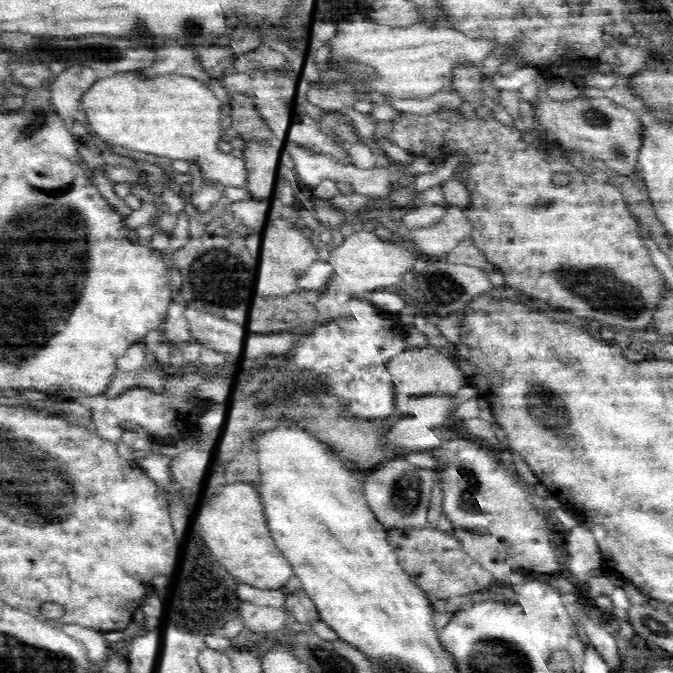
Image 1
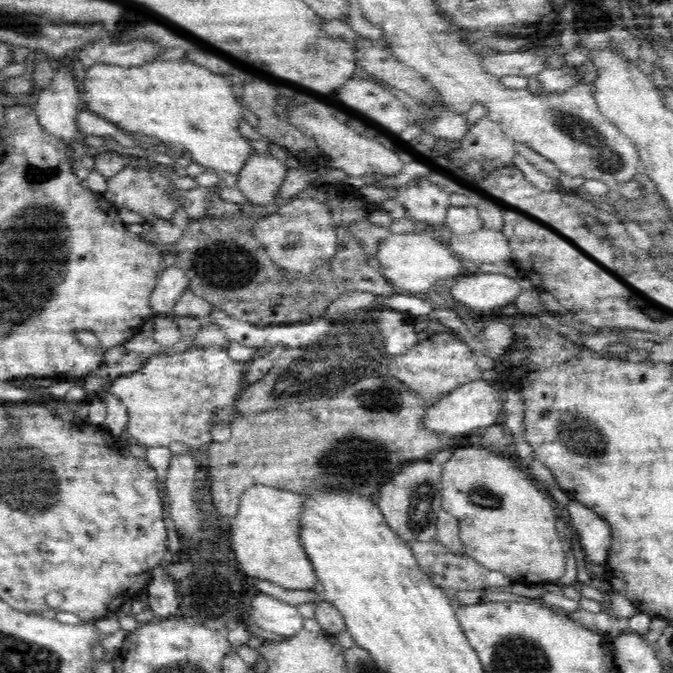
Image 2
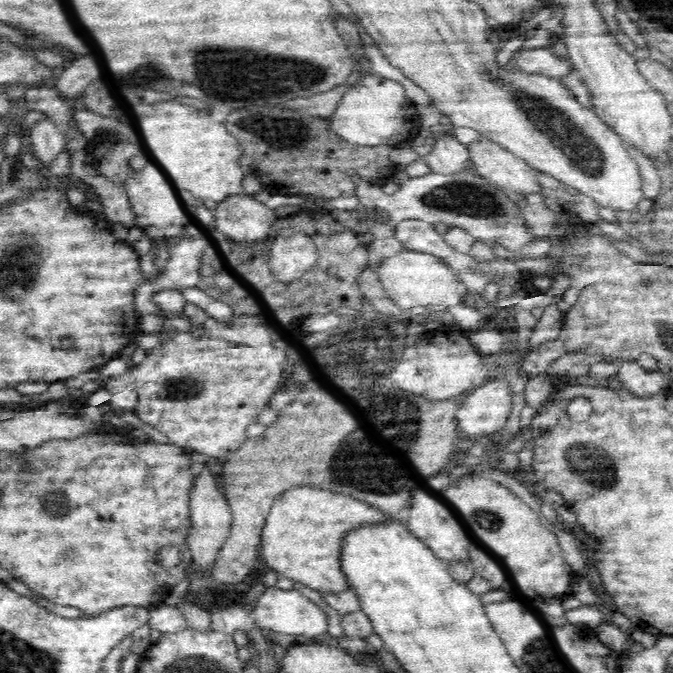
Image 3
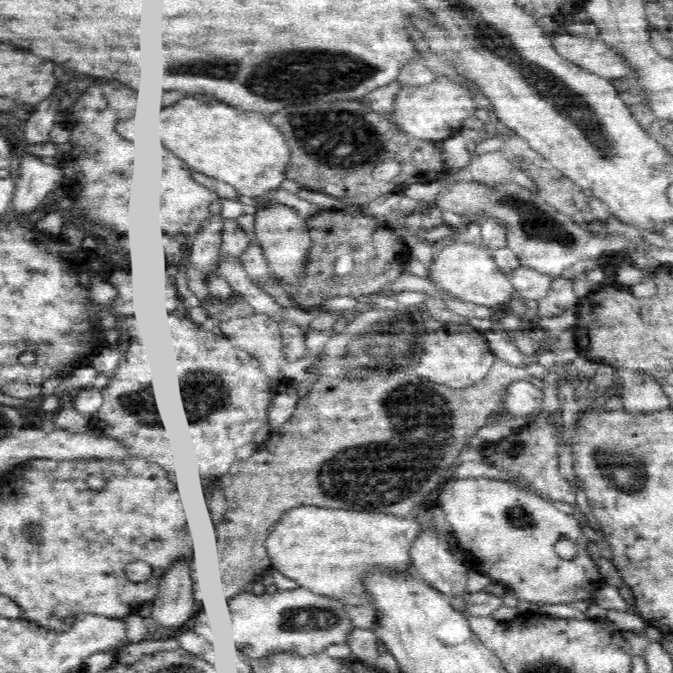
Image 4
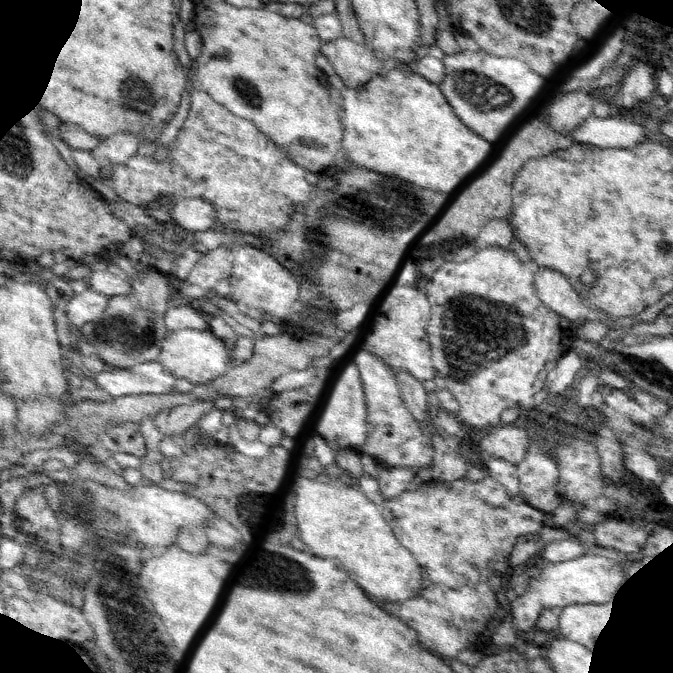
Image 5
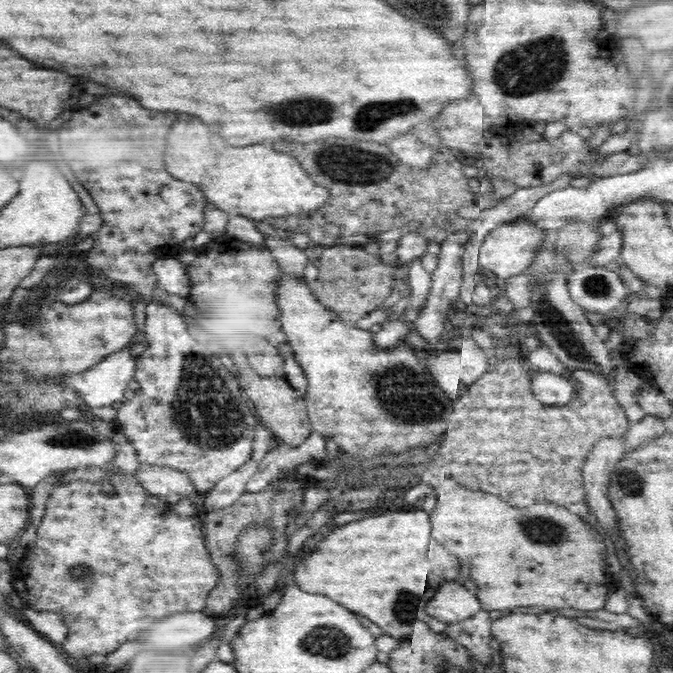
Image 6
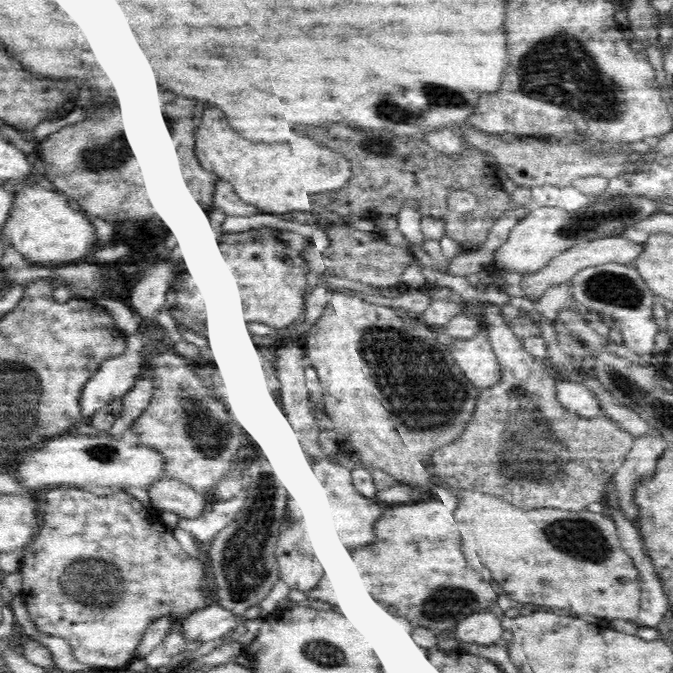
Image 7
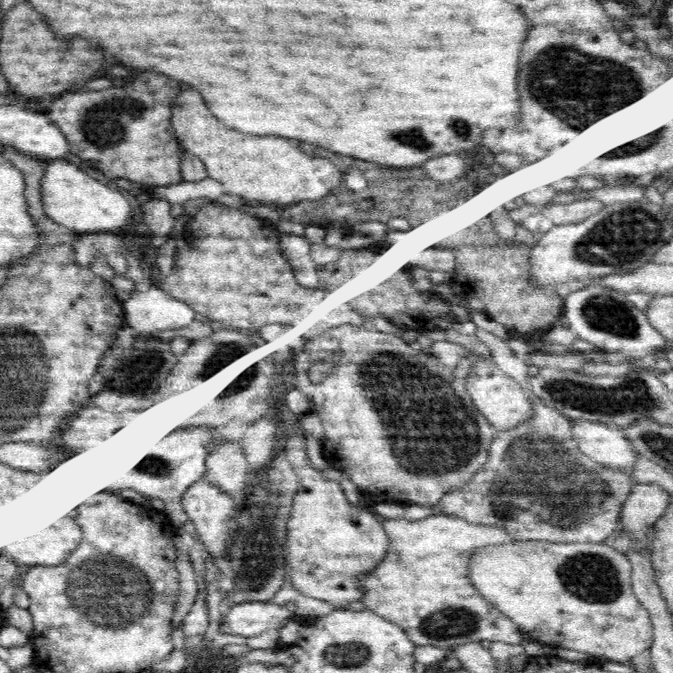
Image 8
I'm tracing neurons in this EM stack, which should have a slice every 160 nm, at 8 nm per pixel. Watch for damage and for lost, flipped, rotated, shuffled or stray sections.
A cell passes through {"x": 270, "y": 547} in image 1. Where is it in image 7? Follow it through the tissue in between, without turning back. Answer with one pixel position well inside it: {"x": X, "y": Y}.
{"x": 419, "y": 546}

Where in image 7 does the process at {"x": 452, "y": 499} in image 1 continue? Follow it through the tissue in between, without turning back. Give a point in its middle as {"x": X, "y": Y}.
{"x": 564, "y": 559}

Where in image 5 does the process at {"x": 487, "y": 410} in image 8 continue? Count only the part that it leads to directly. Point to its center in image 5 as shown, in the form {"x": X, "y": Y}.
{"x": 261, "y": 288}

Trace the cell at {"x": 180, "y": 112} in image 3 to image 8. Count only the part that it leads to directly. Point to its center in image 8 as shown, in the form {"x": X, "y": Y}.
{"x": 280, "y": 173}

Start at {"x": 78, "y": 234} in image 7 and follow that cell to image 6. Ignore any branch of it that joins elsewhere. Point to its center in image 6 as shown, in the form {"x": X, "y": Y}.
{"x": 47, "y": 211}

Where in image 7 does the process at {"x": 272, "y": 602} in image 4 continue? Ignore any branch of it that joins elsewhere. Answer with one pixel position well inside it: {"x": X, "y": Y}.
{"x": 321, "y": 647}

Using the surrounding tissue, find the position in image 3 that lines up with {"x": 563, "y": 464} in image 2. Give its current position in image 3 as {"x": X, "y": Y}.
{"x": 558, "y": 478}

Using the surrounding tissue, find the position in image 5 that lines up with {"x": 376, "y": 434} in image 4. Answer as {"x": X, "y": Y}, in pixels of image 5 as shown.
{"x": 365, "y": 246}

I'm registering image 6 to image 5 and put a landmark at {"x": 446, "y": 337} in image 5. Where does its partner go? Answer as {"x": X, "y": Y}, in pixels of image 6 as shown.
{"x": 224, "y": 387}

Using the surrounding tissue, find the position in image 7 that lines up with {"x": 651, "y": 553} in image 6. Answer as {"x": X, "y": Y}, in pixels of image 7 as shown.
{"x": 661, "y": 548}

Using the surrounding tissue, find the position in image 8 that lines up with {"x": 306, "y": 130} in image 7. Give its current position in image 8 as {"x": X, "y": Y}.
{"x": 291, "y": 135}

